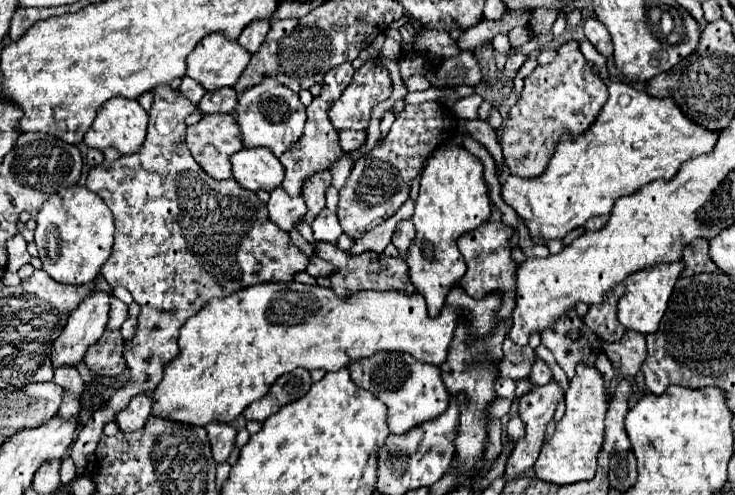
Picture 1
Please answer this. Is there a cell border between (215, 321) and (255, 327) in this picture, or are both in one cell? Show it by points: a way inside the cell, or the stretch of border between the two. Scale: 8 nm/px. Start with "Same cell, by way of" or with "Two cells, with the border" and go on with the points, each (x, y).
Same cell, by way of (238, 314)

